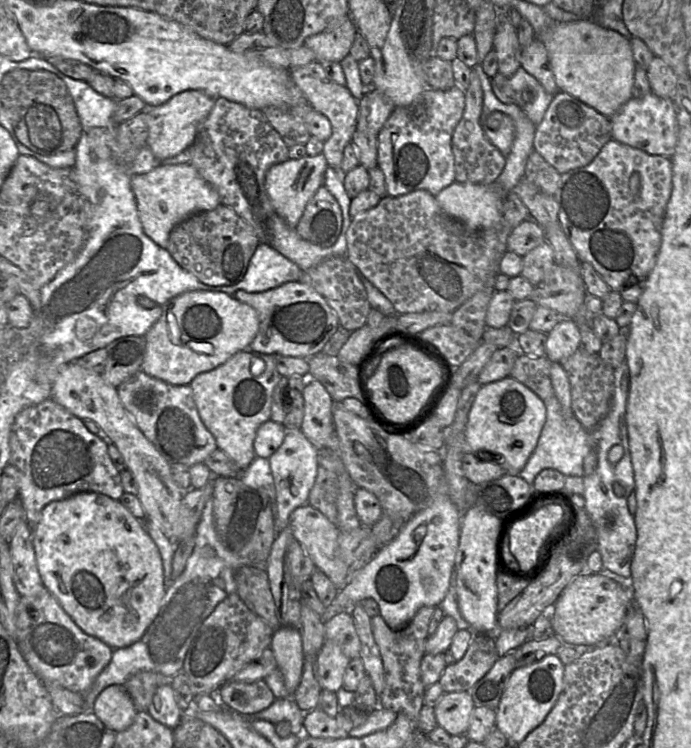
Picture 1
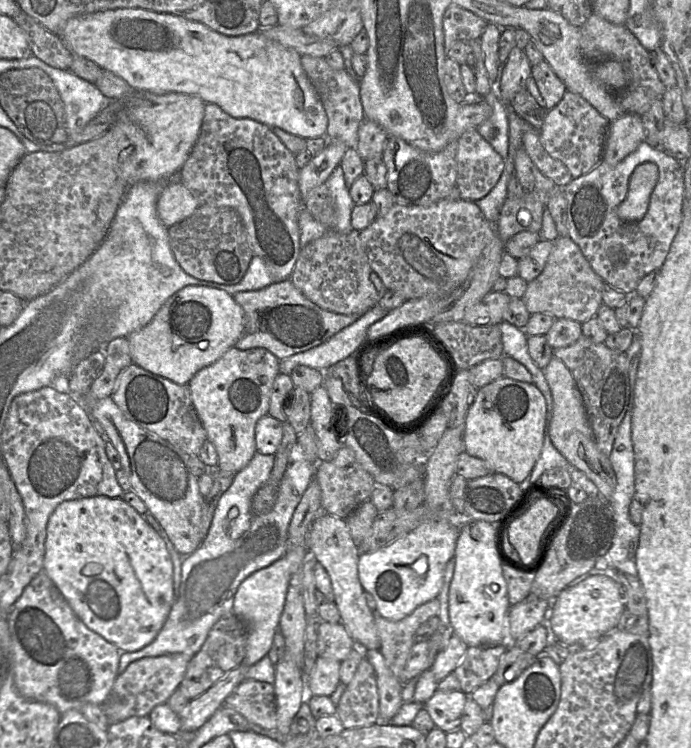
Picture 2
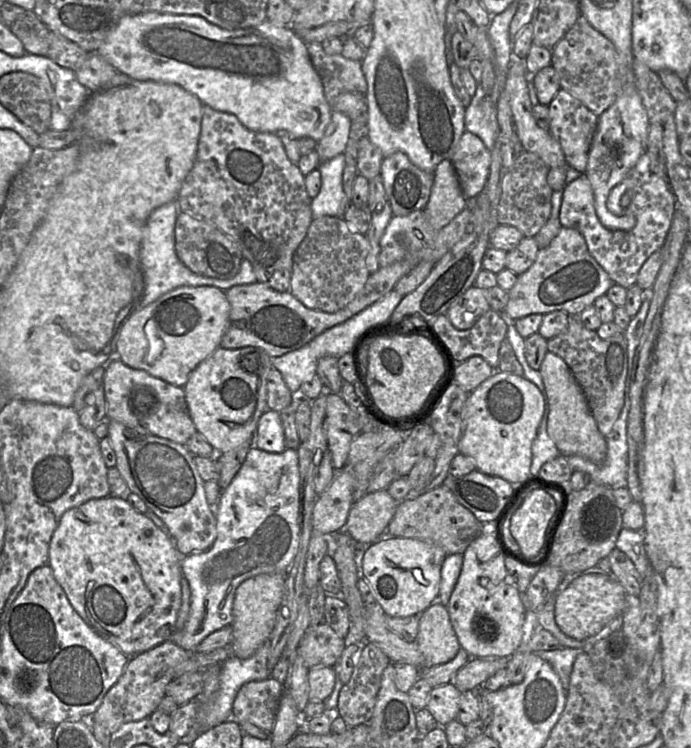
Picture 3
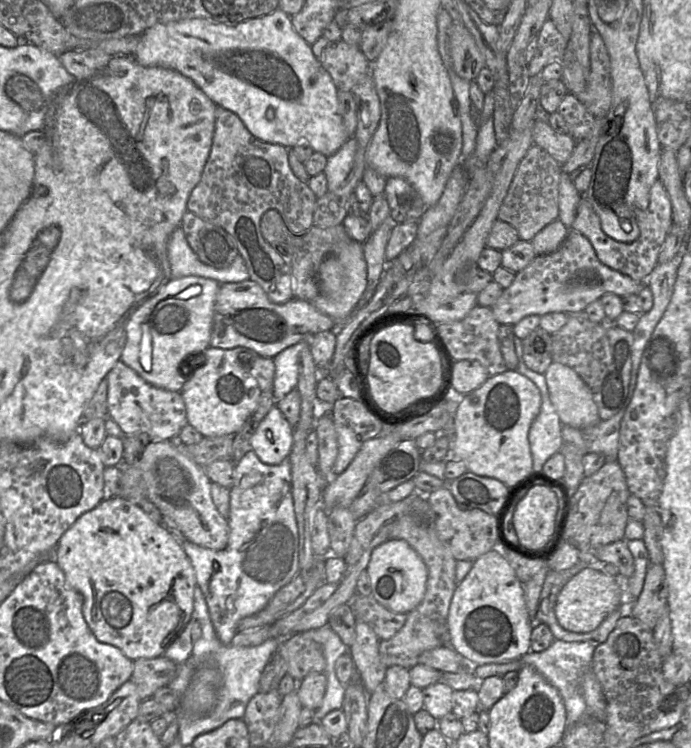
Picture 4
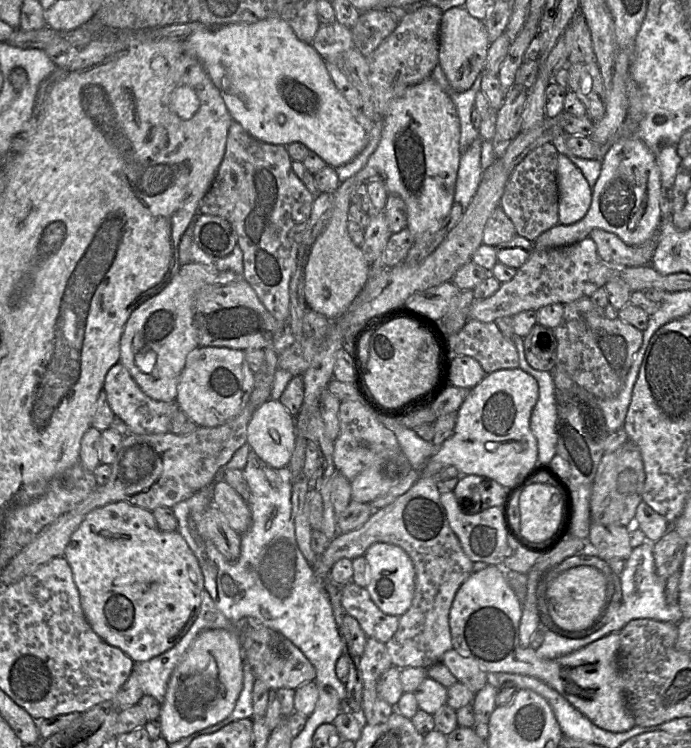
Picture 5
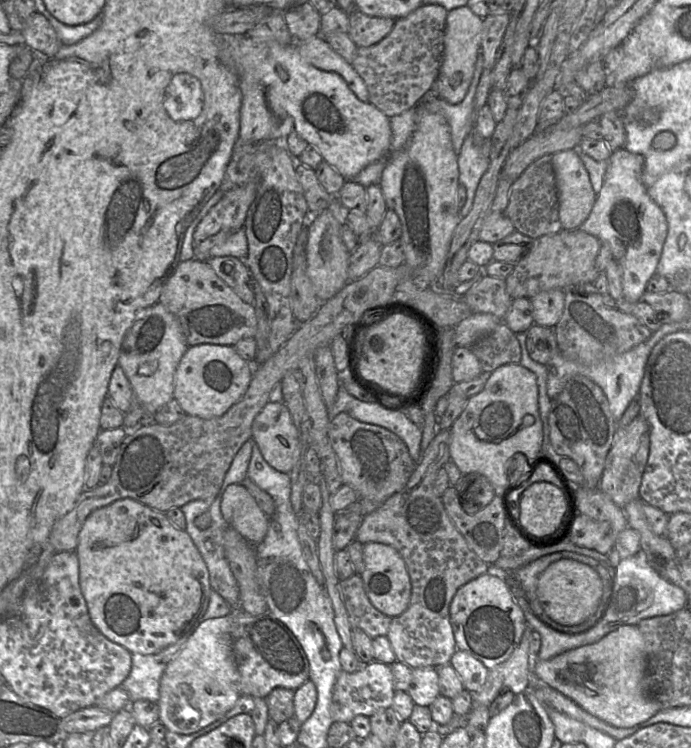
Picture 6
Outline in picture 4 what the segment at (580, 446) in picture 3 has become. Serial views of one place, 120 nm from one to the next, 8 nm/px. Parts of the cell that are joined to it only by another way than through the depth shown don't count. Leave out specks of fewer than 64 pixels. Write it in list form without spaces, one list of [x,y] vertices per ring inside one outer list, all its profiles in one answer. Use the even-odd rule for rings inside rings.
[[[553,361],[544,376],[562,425],[581,429],[601,420],[591,390],[573,369]]]

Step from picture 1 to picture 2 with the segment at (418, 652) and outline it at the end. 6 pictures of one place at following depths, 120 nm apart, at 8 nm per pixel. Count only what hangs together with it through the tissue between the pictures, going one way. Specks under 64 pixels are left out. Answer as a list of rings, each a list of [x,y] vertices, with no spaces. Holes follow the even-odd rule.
[[[437,598],[418,606],[404,619],[393,621],[380,615],[375,624],[381,640],[380,651],[394,675],[402,682],[402,672],[414,646],[415,634],[422,623],[438,615],[440,601]]]

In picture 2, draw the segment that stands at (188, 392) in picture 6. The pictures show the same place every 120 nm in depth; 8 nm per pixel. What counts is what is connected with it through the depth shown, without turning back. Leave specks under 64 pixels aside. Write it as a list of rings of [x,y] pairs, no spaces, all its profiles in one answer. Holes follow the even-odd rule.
[[[232,347],[216,362],[199,370],[188,383],[207,439],[216,448],[220,470],[238,473],[257,452],[256,423],[269,412],[272,386],[280,373],[279,362],[265,348],[242,350]]]

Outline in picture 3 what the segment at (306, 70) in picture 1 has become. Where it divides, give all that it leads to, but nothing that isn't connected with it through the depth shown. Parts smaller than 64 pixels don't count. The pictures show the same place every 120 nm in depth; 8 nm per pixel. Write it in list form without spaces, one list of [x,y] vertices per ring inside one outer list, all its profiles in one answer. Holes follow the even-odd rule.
[[[319,42],[307,45],[311,62],[321,78],[324,95],[332,112],[342,112],[354,123],[367,112],[367,81],[362,71],[362,61],[347,59],[342,54],[329,55]]]

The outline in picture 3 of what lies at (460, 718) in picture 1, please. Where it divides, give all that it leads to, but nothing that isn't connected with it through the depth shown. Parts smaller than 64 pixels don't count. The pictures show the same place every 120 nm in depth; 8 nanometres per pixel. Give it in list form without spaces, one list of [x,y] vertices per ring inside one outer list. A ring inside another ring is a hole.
[[[453,683],[432,689],[426,709],[432,714],[439,726],[445,727],[457,719],[462,694]]]

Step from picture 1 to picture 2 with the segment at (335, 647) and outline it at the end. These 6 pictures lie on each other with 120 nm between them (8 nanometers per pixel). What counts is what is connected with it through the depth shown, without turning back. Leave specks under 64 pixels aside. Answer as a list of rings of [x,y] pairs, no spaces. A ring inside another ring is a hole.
[[[319,657],[307,676],[307,696],[329,696],[336,690],[340,680],[341,661]]]

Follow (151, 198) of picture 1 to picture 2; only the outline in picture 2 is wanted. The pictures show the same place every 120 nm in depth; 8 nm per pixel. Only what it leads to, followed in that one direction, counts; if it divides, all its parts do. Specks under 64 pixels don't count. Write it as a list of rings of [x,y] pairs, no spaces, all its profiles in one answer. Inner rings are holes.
[[[174,178],[165,181],[166,185],[156,203],[158,217],[166,227],[188,218],[200,207],[193,194]]]

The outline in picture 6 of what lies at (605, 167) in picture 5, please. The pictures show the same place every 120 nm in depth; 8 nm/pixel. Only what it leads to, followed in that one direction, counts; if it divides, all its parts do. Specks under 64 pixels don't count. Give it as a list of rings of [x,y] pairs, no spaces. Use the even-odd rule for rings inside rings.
[[[625,148],[612,151],[604,183],[596,195],[587,220],[579,229],[606,241],[621,268],[624,300],[641,301],[657,264],[667,235],[667,221],[661,208],[651,199],[642,180],[644,157]]]

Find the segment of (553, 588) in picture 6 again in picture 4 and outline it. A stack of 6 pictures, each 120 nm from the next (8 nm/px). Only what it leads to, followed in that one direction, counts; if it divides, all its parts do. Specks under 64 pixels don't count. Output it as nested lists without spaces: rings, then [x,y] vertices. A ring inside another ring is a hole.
[[[586,568],[572,577],[561,589],[555,614],[558,623],[566,630],[587,633],[595,630],[604,619],[624,601],[624,590],[614,576],[606,572]]]

